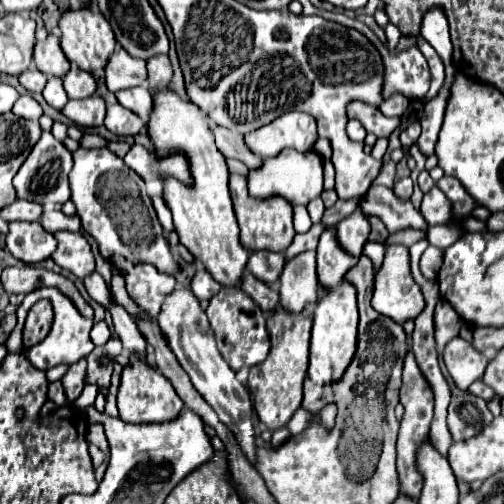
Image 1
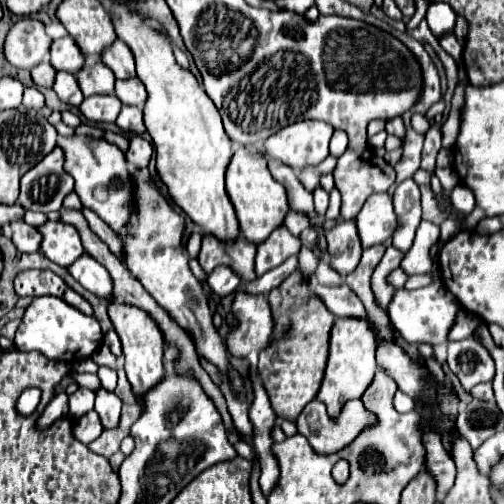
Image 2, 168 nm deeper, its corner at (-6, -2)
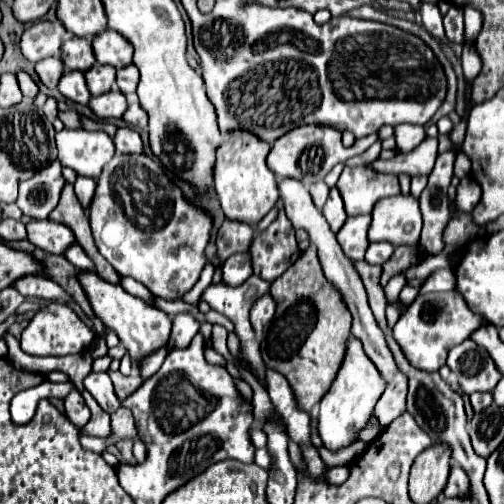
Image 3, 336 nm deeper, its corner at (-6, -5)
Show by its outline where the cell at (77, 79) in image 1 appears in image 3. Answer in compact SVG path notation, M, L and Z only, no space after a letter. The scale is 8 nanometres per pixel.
M94 64L90 70L84 72L86 76L86 84L92 96L100 96L112 90L114 78L116 78L116 70L112 66L102 66L102 64Z

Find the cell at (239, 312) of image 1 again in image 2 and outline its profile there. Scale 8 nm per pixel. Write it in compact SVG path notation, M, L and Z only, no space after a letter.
M236 295L234 315L238 315L238 327L228 331L228 349L234 357L256 363L262 347L270 343L272 331L272 315L266 295Z

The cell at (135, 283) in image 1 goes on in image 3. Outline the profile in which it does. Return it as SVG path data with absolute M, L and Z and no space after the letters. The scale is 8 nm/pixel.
M78 176L76 184L74 184L74 190L76 190L76 196L78 196L80 204L84 206L84 210L88 210L90 208L90 202L94 198L94 180L92 178Z

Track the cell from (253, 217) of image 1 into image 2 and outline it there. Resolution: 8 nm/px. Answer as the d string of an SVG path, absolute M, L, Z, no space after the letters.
M238 147L226 169L226 193L234 205L240 233L246 241L262 243L268 235L284 223L284 215L290 211L284 187L270 175L264 151L252 153L246 147Z

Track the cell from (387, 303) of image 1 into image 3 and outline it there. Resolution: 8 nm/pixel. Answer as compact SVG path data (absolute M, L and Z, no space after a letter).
M458 292L446 294L418 294L416 300L406 308L406 312L394 324L394 340L404 350L406 358L412 366L428 372L436 372L446 364L448 350L460 342L464 342L478 326L486 324L486 320L474 314L464 298Z

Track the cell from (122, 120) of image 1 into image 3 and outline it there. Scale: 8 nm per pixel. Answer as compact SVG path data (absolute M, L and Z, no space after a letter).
M130 100L130 106L126 110L126 114L122 116L122 120L128 124L128 126L134 126L134 128L140 128L144 130L148 126L148 116L146 112L140 108L138 100Z

